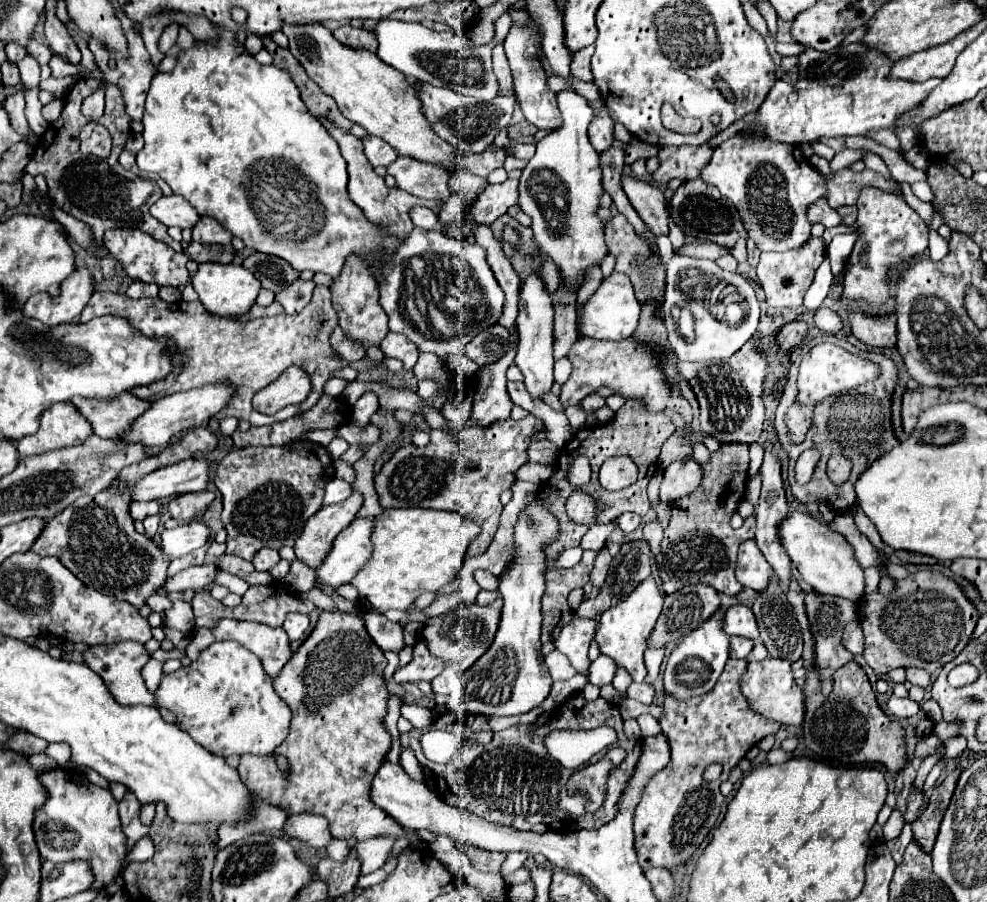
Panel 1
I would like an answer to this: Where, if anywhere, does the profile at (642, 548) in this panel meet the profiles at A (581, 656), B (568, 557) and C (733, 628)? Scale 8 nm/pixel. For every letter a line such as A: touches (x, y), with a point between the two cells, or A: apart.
A: touches (584, 616)
B: apart
C: apart

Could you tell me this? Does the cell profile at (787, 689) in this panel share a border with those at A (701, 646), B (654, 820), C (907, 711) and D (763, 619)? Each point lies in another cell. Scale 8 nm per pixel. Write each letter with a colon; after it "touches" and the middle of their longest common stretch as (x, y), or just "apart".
A: apart
B: touches (750, 704)
C: apart
D: touches (780, 658)

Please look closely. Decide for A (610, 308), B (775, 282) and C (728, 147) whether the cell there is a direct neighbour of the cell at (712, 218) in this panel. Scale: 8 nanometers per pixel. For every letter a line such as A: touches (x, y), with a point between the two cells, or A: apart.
A: apart
B: apart
C: touches (728, 201)

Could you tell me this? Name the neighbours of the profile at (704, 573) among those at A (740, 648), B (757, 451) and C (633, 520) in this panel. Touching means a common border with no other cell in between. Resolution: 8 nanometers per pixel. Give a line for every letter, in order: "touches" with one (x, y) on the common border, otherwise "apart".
A: apart
B: touches (749, 460)
C: apart

